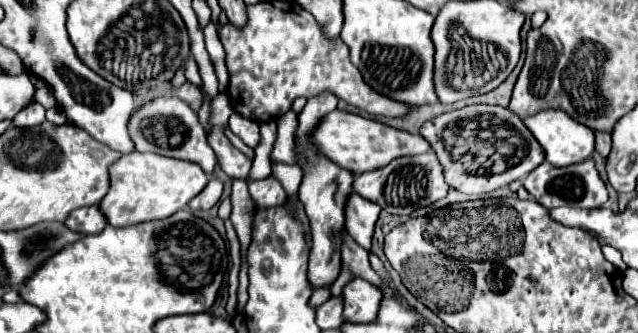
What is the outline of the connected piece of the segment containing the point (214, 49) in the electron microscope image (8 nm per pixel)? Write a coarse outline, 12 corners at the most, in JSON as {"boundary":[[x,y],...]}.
{"boundary":[[211,20],[204,40],[219,81],[219,93],[229,83],[226,53]]}

